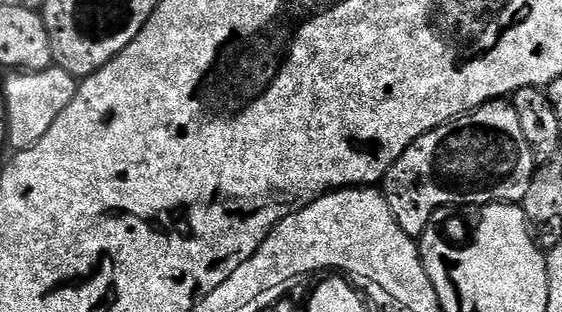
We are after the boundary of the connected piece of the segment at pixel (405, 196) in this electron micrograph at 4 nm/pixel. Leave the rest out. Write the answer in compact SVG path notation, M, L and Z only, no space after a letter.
M493 101L484 103L474 111L469 111L458 118L452 119L446 125L435 127L432 131L427 131L422 137L418 137L418 141L411 143L402 153L402 157L398 157L398 161L394 161L394 165L385 173L382 180L382 190L386 201L390 205L390 213L394 213L394 217L398 221L398 225L405 231L408 236L414 240L419 240L421 233L426 229L426 225L431 223L434 216L439 212L441 207L450 207L459 209L463 203L514 203L523 204L526 197L526 189L530 189L530 181L536 174L538 164L534 156L530 153L530 145L526 145L526 136L522 134L522 128L518 122L518 113L514 113L511 102Z

